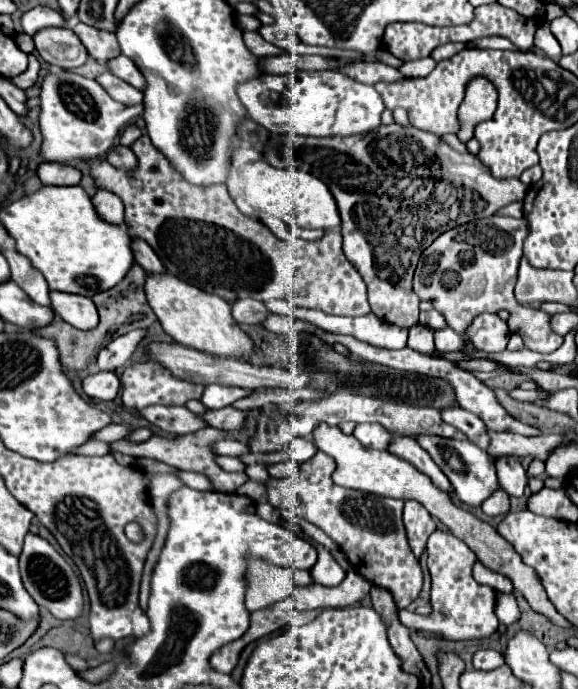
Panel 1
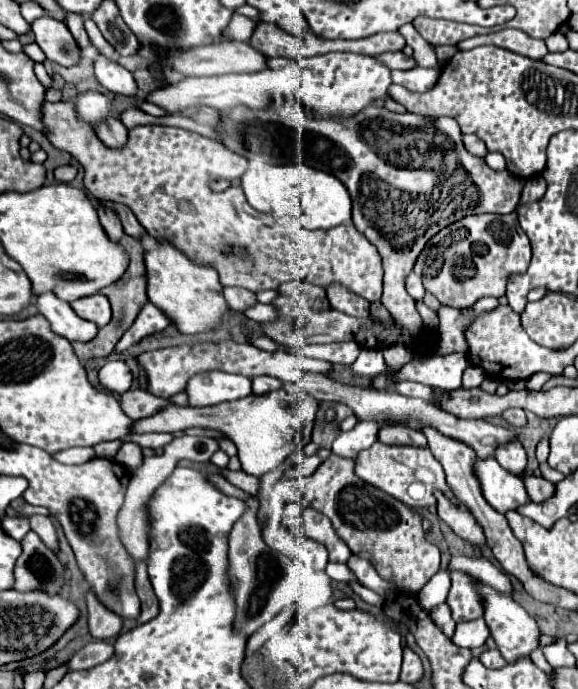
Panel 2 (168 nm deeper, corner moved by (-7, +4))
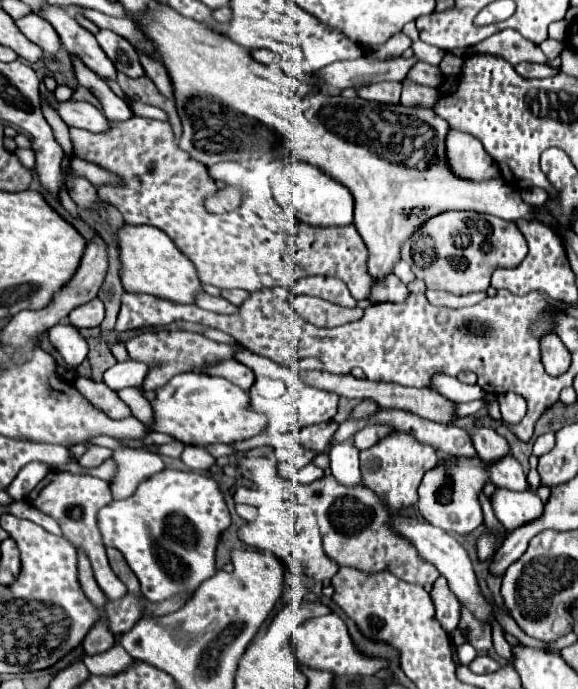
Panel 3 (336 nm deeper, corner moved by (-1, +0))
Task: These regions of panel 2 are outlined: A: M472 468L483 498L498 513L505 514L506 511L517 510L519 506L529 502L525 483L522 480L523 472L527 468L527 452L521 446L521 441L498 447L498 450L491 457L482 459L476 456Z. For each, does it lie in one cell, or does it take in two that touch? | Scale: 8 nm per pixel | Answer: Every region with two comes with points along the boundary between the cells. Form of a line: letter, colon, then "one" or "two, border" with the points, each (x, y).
A: two, border (491, 456), (506, 470), (521, 477)

